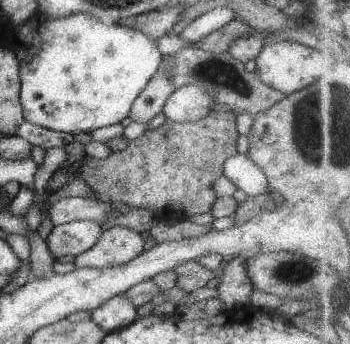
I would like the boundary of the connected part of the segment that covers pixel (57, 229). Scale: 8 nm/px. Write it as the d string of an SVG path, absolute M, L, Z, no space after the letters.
M81 220L54 225L47 238L51 255L55 258L79 254L92 248L102 234L102 228L92 220Z

